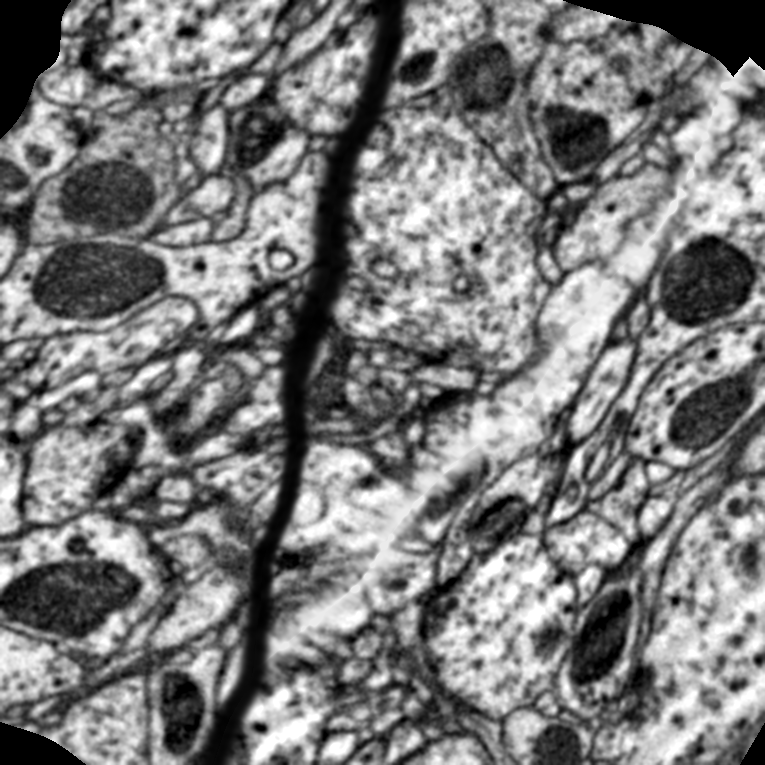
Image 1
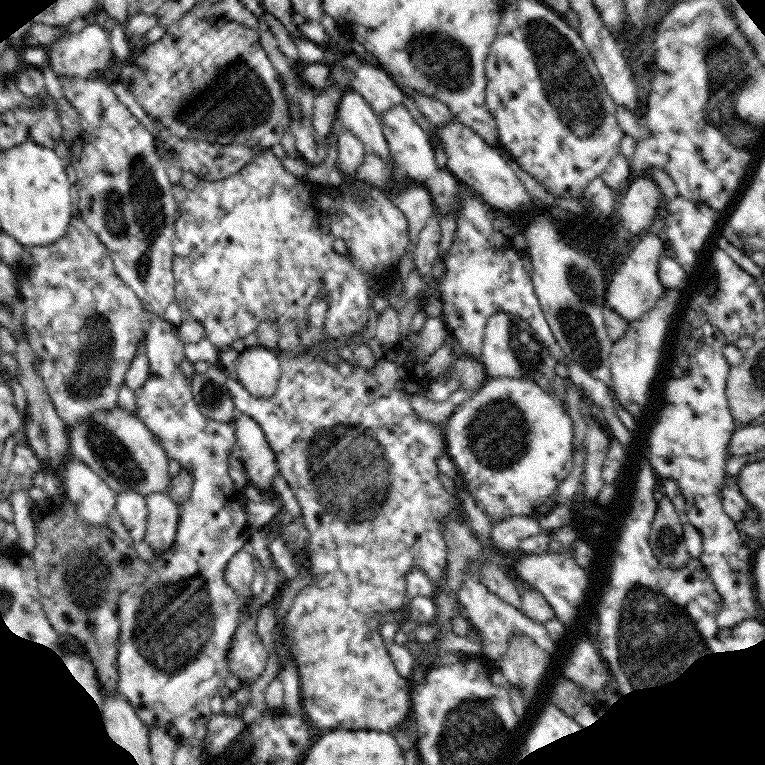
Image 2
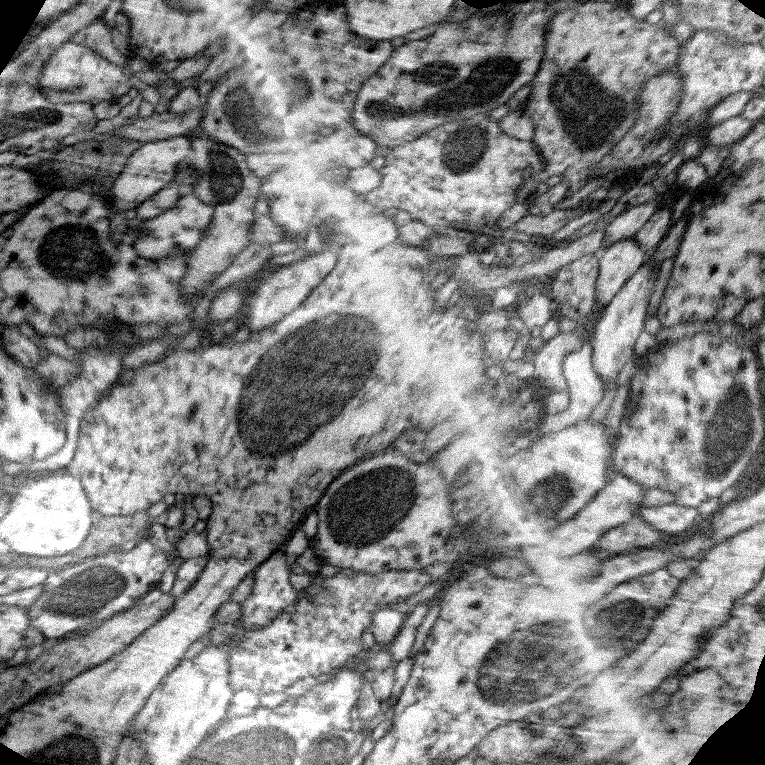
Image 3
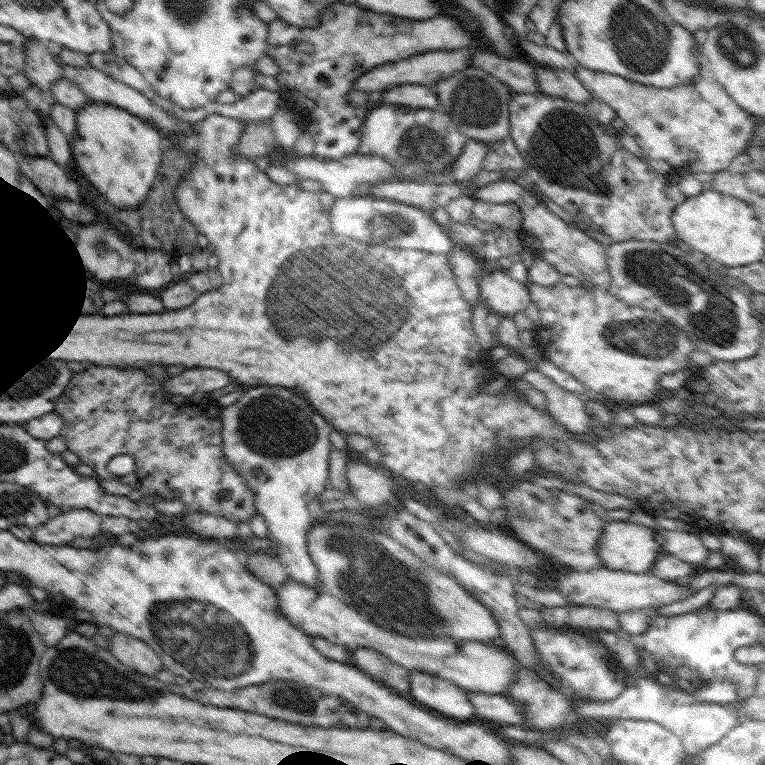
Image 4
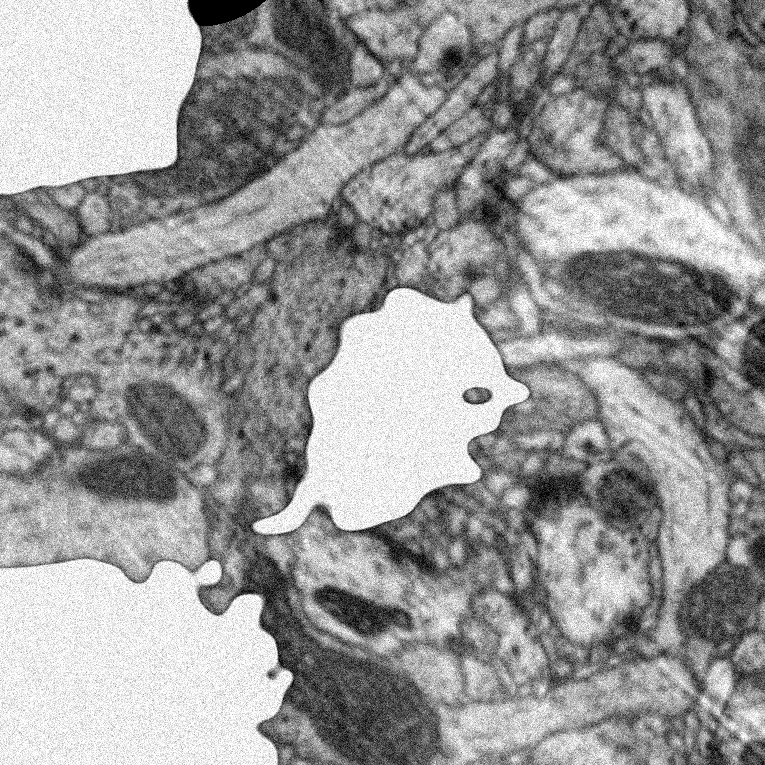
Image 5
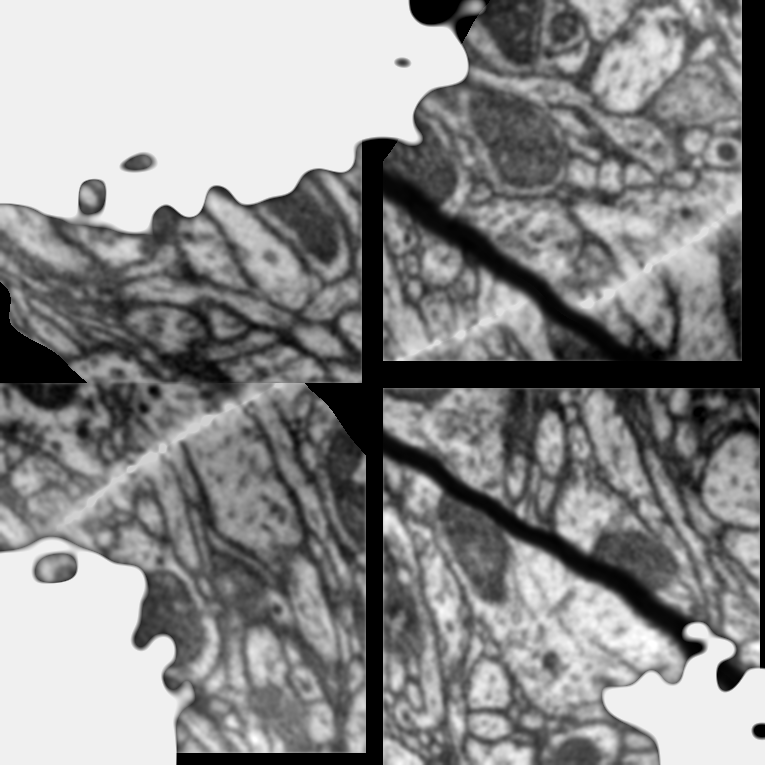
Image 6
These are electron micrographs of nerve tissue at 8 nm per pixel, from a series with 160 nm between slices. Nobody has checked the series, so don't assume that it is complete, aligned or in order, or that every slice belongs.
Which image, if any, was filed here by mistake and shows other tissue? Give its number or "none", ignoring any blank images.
5

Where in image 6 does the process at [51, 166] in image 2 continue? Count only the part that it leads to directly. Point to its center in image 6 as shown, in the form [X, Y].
[739, 488]

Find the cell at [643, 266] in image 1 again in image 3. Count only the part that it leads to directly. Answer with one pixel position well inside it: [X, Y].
[655, 229]

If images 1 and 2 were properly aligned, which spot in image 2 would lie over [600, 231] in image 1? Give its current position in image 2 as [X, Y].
[334, 112]

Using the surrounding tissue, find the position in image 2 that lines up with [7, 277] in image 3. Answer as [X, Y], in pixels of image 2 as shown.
[173, 689]

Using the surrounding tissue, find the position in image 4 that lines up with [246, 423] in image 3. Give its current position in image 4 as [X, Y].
[287, 277]

